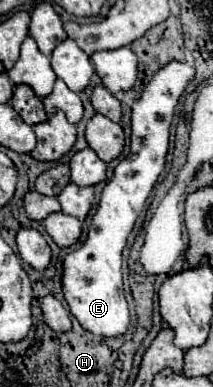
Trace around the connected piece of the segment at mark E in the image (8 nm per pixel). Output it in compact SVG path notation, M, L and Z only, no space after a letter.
M172 60L154 74L154 78L142 90L140 98L132 104L130 154L114 168L112 178L104 186L84 246L64 258L64 298L82 328L92 334L110 338L120 336L128 330L130 312L122 294L122 250L140 210L148 200L148 194L152 192L160 172L164 170L174 108L192 78L194 68L190 64Z

